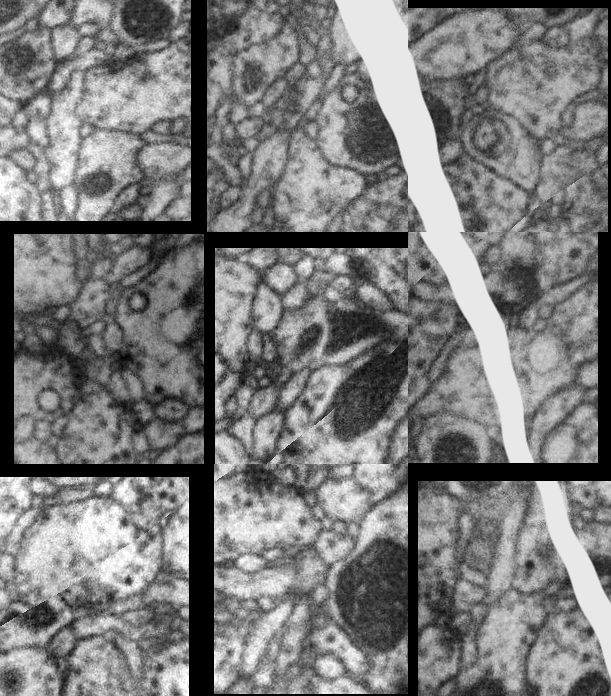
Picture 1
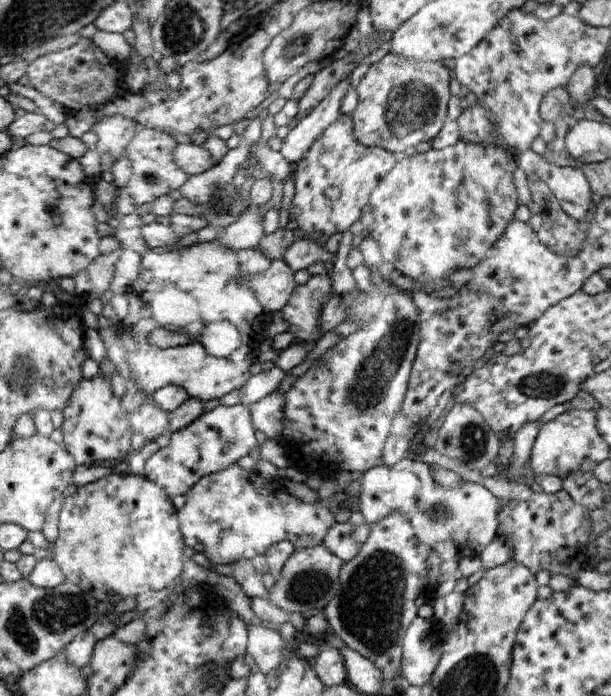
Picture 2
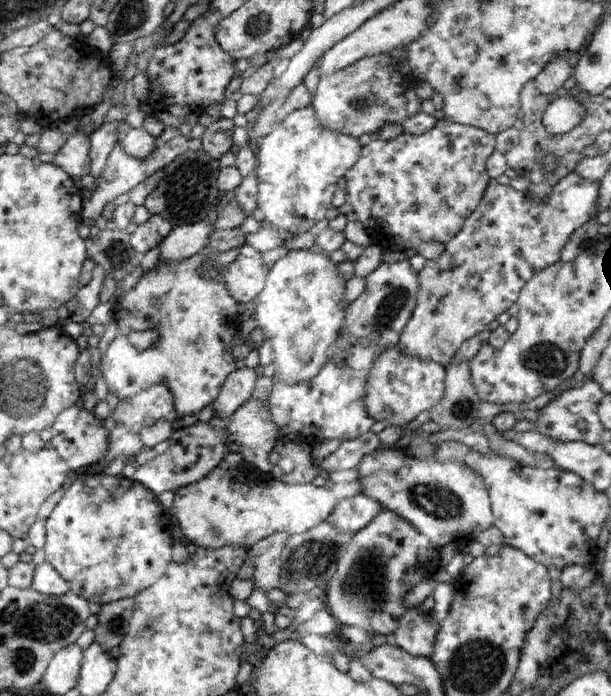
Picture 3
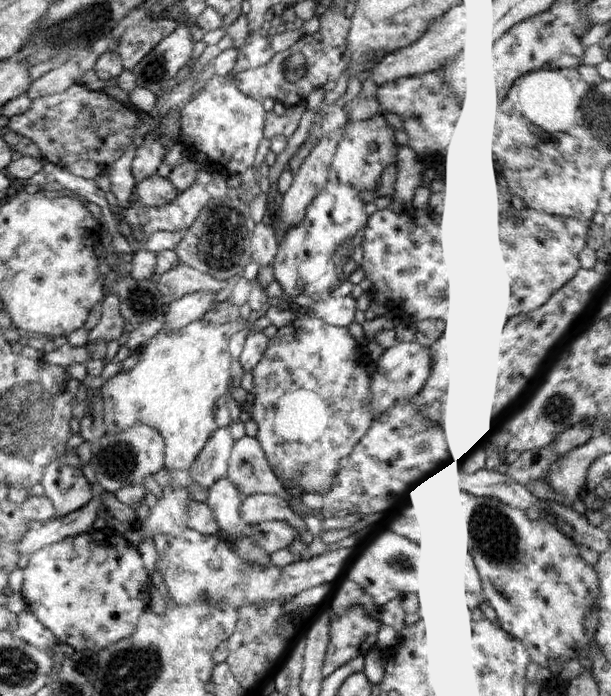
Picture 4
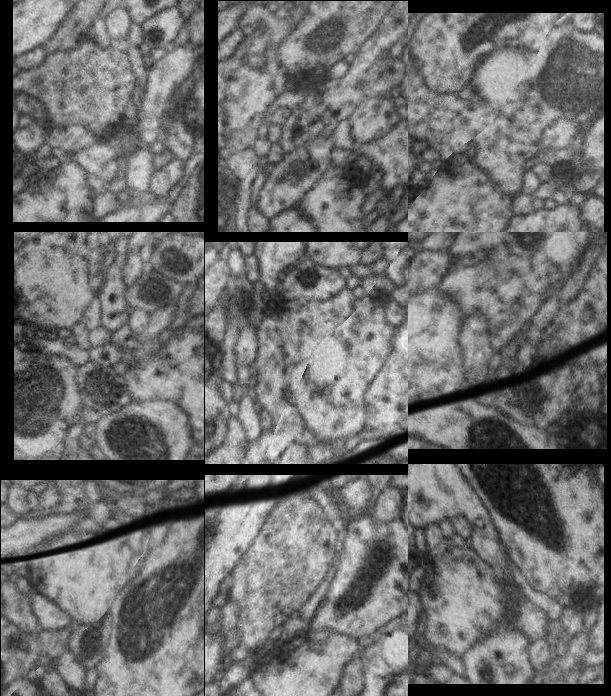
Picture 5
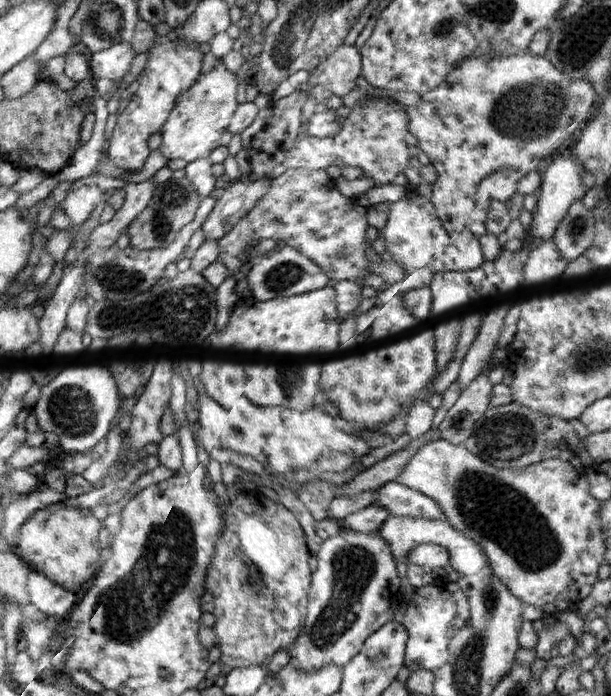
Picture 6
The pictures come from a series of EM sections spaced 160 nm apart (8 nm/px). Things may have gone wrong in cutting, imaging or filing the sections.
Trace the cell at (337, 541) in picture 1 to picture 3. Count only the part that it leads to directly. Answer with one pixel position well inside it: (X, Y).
(354, 513)

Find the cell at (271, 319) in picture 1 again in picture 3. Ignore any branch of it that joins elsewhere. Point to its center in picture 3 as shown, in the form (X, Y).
(245, 277)

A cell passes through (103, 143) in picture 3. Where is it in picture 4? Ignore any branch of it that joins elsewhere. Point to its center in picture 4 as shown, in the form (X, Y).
(149, 157)

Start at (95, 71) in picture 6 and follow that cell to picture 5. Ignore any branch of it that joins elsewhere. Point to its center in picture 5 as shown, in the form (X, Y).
(157, 32)

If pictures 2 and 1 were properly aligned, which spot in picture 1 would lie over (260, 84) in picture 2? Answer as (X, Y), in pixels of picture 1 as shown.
(226, 89)

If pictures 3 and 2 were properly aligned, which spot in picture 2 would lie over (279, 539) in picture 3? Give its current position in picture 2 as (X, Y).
(283, 550)

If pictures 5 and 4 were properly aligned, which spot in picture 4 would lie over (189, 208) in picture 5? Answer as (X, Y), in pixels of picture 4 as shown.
(198, 243)

